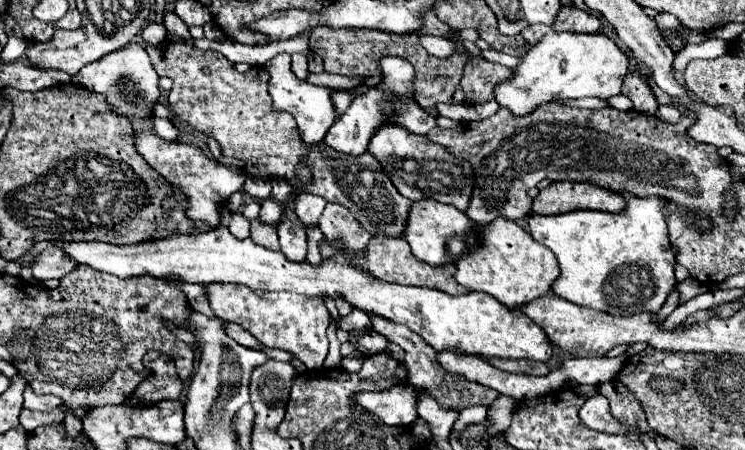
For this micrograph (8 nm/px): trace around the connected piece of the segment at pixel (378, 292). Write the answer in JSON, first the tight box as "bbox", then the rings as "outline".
{"bbox":[56,227,552,363],"outline":[[[216,227],[200,235],[174,235],[170,239],[146,241],[116,247],[110,243],[56,243],[68,257],[90,265],[96,271],[112,273],[116,277],[150,275],[168,281],[184,283],[242,283],[250,289],[262,291],[292,291],[306,297],[342,297],[352,307],[400,321],[418,333],[436,351],[460,351],[480,357],[498,359],[534,359],[546,363],[552,357],[552,343],[544,329],[522,311],[512,311],[496,303],[492,295],[480,291],[466,295],[448,295],[430,287],[415,287],[388,283],[368,277],[350,263],[322,259],[318,265],[304,261],[290,261],[282,251],[272,251],[256,245],[252,239],[236,239],[226,227]]]}

